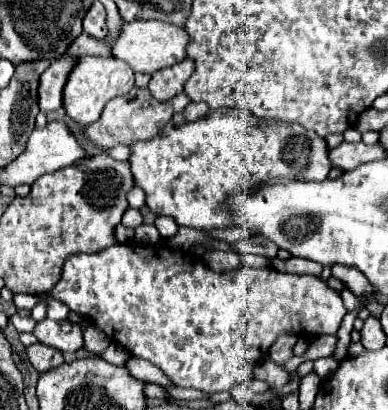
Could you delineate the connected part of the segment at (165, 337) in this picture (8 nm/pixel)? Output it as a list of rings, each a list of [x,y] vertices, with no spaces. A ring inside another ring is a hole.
[[[115,243],[115,245],[109,245],[97,253],[73,253],[65,259],[65,265],[63,265],[63,273],[61,273],[61,279],[59,283],[45,295],[39,295],[39,301],[37,305],[31,309],[31,317],[35,321],[41,321],[47,317],[47,305],[49,305],[49,299],[57,299],[61,303],[65,303],[71,311],[75,313],[81,313],[85,317],[91,319],[93,325],[97,325],[103,333],[107,333],[109,339],[117,341],[119,345],[123,345],[129,353],[133,353],[135,357],[141,357],[141,359],[147,359],[151,361],[153,365],[157,365],[169,379],[173,385],[179,385],[179,387],[193,387],[193,389],[199,389],[199,391],[205,391],[205,393],[213,393],[213,391],[229,391],[237,381],[239,383],[249,381],[253,365],[265,357],[269,352],[269,347],[277,341],[277,337],[281,335],[335,335],[339,325],[341,325],[341,319],[343,315],[347,313],[345,311],[345,305],[341,301],[341,295],[337,291],[333,291],[331,287],[327,287],[327,283],[321,279],[321,277],[315,277],[315,275],[295,275],[295,273],[281,273],[273,267],[261,267],[261,269],[253,269],[253,267],[247,267],[247,265],[241,265],[239,269],[233,269],[233,271],[225,271],[225,273],[217,273],[213,269],[209,269],[203,261],[199,259],[193,259],[193,255],[185,253],[185,251],[171,251],[169,247],[163,247],[163,245],[133,245],[133,243]],[[195,349],[205,349],[203,353],[203,363],[195,367]]]

